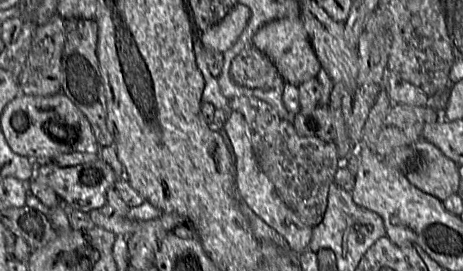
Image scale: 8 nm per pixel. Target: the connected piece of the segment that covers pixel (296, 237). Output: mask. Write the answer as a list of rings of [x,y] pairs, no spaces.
[[[194,34],[194,50],[197,66],[205,80],[202,101],[212,103],[216,109],[225,111],[227,116],[227,120],[220,132],[224,135],[234,159],[237,176],[237,191],[240,198],[260,218],[262,218],[266,224],[281,235],[288,246],[288,249],[297,255],[301,255],[309,246],[312,238],[313,227],[304,223],[297,213],[285,203],[273,182],[261,169],[253,151],[248,124],[241,113],[232,110],[229,100],[222,95],[217,78],[211,75],[203,59],[202,47],[197,34]]]

